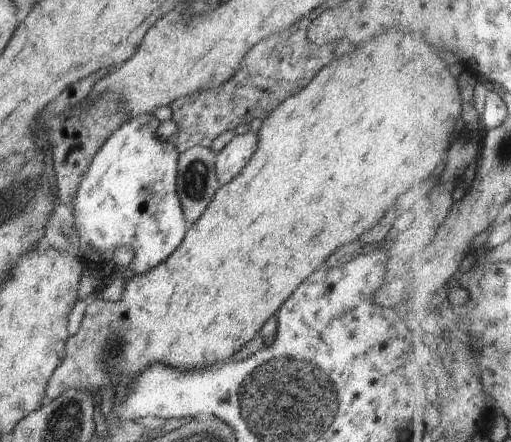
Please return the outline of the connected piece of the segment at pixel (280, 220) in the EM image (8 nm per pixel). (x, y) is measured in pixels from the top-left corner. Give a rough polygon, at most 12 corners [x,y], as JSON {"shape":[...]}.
{"shape":[[390,30],[263,119],[182,244],[88,302],[45,395],[212,366],[447,160]]}

